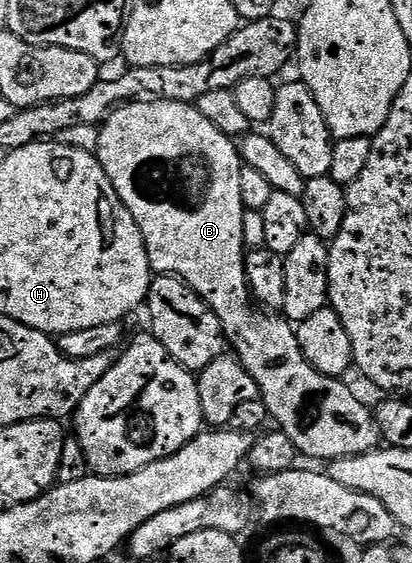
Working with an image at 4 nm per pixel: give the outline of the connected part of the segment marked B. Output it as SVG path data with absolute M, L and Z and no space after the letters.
M157 99L127 101L126 104L119 105L118 108L102 122L98 130L96 156L99 163L104 167L108 179L112 179L112 187L116 187L116 195L120 195L120 199L132 211L132 219L136 219L140 231L144 235L146 250L148 251L148 263L150 264L151 270L158 275L179 277L182 281L186 281L188 287L192 287L192 291L196 291L196 295L200 295L200 299L204 299L204 303L208 303L208 307L212 307L212 311L216 311L216 315L222 324L222 330L226 333L226 340L229 348L232 350L233 356L237 357L238 362L246 368L248 375L252 375L252 379L256 379L260 399L266 405L267 414L269 414L272 421L274 421L273 424L277 426L277 428L283 429L288 435L288 439L292 439L292 443L296 443L299 454L301 454L303 458L319 457L323 463L329 463L341 457L371 453L373 449L379 448L380 434L378 432L378 422L372 409L369 409L369 407L345 385L347 383L345 380L337 377L329 377L320 371L316 371L316 367L312 367L312 363L308 363L308 359L300 347L300 339L298 338L295 326L287 321L285 316L259 307L254 298L250 296L250 284L246 278L246 255L248 250L246 247L246 240L244 239L244 215L247 210L242 202L242 184L240 183L240 175L242 174L244 162L239 146L235 144L232 138L219 131L218 128L201 113L197 104L185 105L184 103L176 103L175 101L159 101Z

